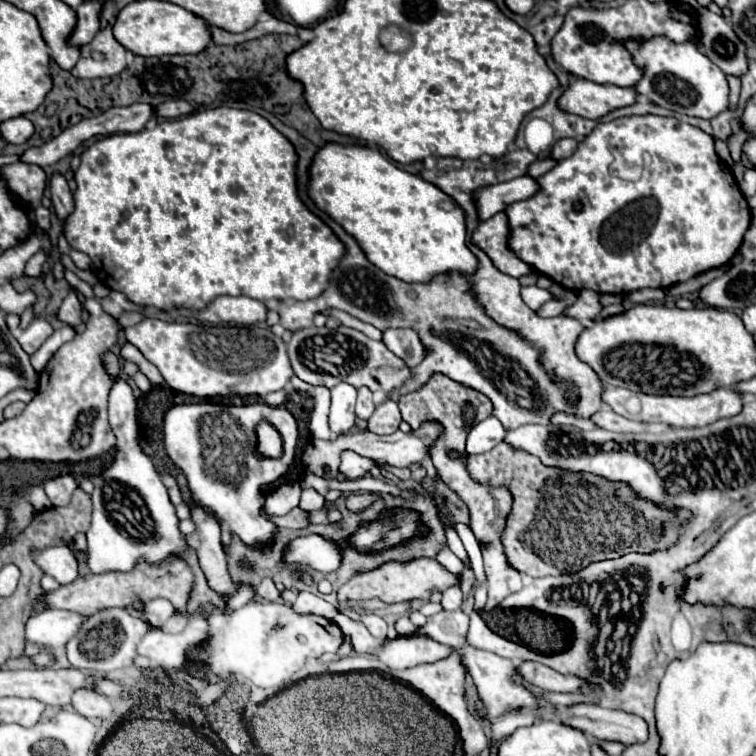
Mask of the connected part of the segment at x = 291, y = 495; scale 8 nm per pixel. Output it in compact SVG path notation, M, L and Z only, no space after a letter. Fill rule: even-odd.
M284 484L266 496L264 508L268 514L282 516L282 514L290 512L292 508L296 508L298 500L300 500L300 486L298 484Z

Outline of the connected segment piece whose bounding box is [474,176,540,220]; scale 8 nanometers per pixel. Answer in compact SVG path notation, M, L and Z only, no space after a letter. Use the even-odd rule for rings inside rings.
M520 176L508 182L500 182L494 186L486 186L482 190L476 192L474 200L478 206L478 216L480 220L492 218L496 212L504 210L506 206L526 200L530 196L534 196L540 190L536 178L532 176Z

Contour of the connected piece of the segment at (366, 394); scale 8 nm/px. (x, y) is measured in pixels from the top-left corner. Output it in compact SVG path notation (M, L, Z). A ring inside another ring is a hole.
M366 386L358 388L356 416L358 416L360 420L368 420L368 418L372 416L372 412L374 412L374 410L376 410L376 406L374 406L374 400L372 400L372 392L370 392Z

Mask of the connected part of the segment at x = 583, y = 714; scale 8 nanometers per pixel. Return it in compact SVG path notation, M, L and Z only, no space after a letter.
M576 704L566 710L558 710L556 718L596 740L616 740L622 744L640 744L648 740L648 724L644 718L622 710Z

